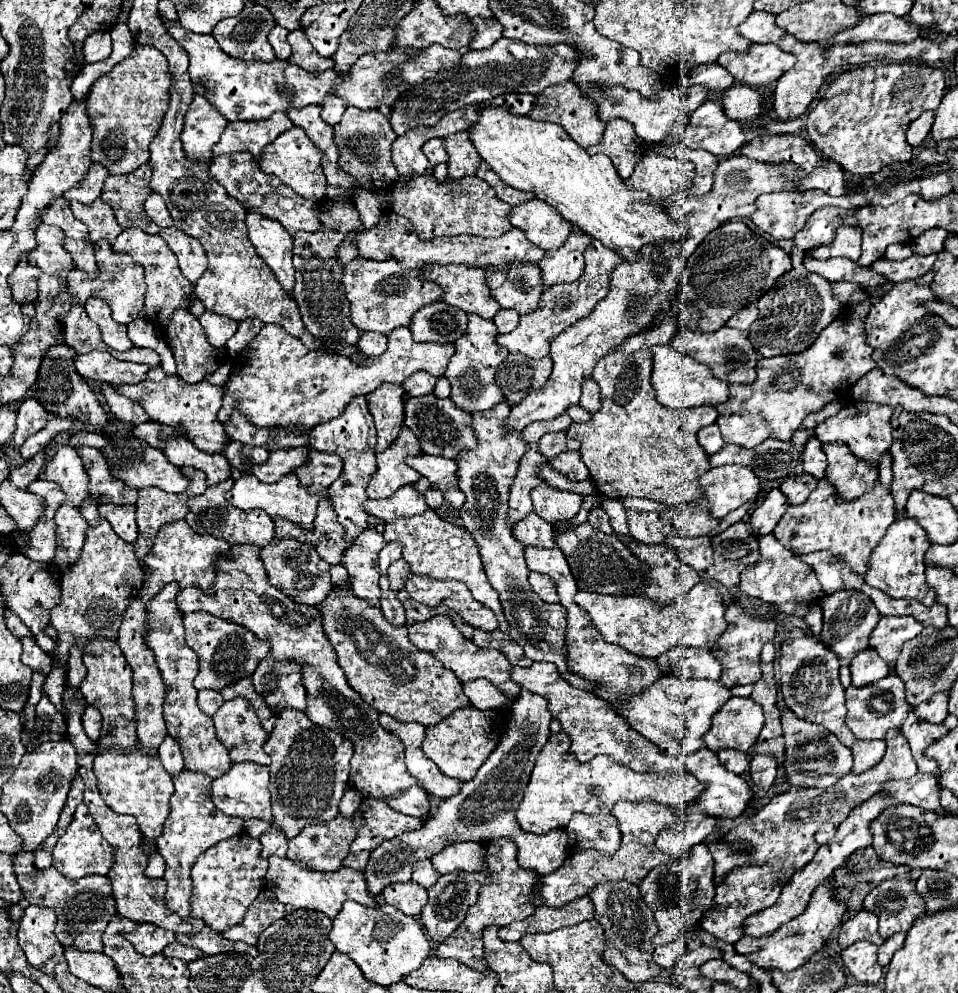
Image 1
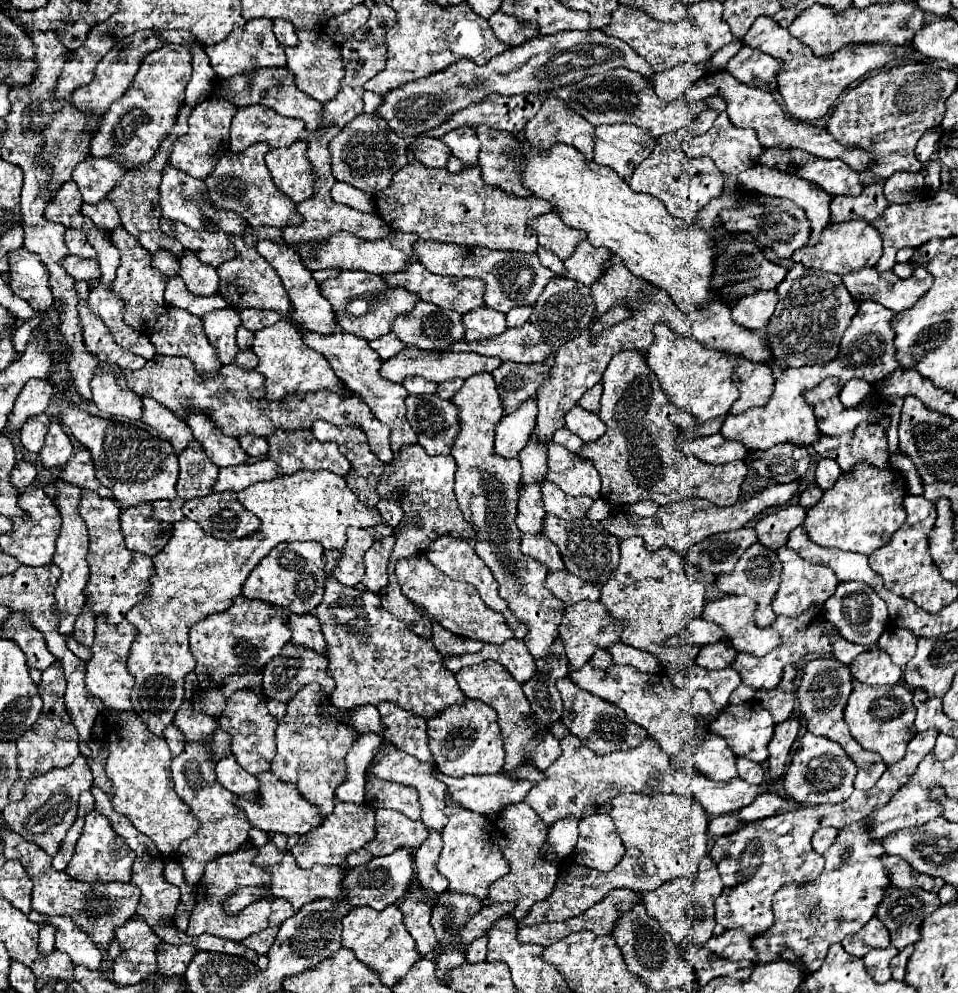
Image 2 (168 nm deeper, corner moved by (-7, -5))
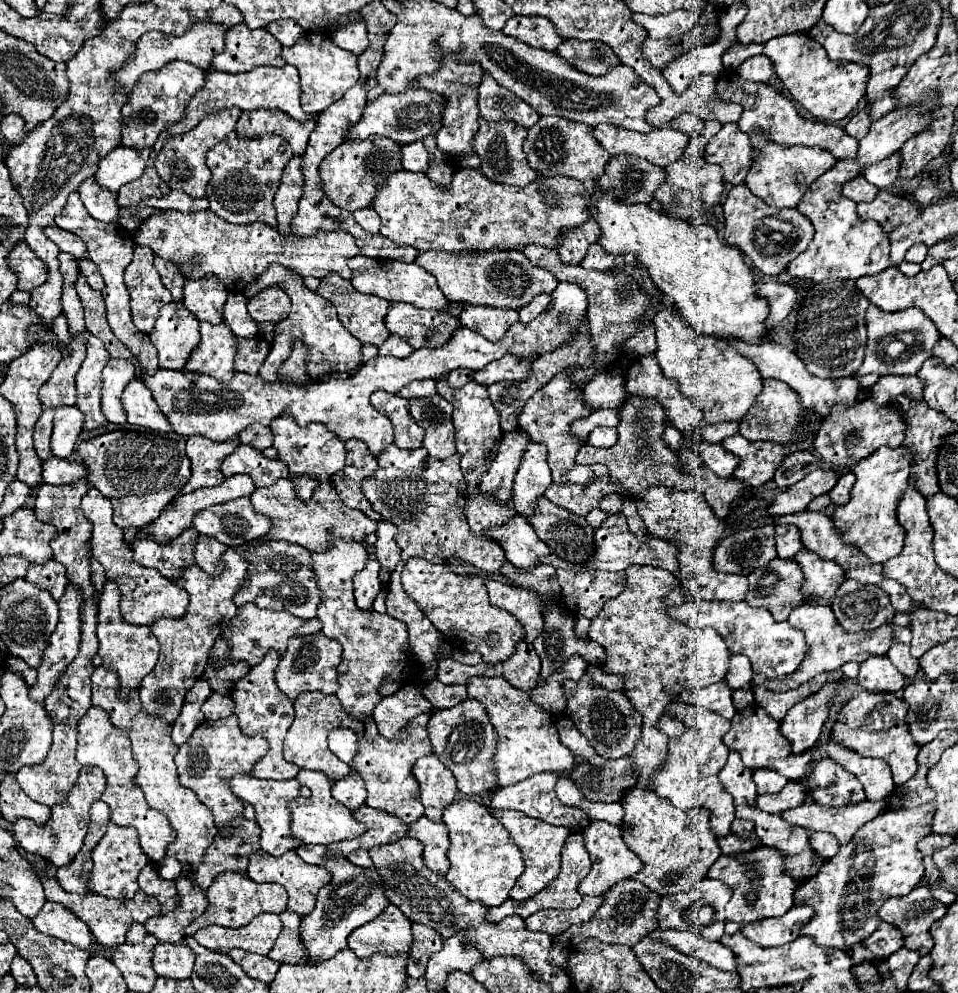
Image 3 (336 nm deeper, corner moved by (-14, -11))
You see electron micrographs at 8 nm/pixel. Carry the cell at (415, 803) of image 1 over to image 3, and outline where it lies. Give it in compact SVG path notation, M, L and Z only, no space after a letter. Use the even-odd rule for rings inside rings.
M424 713L424 715L418 715L412 723L408 723L406 731L402 731L400 743L386 741L384 737L378 737L374 743L364 743L362 733L358 733L358 753L354 755L354 761L350 765L352 773L362 775L366 783L366 789L368 789L366 805L386 811L390 815L396 815L406 825L418 821L424 815L424 807L420 803L420 789L412 775L412 765L416 763L418 757L432 753L432 745L428 741L428 731L426 731L428 719L430 719L430 713Z

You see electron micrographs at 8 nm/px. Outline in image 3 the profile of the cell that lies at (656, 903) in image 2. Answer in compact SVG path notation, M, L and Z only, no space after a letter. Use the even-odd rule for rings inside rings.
M704 879L690 891L666 895L660 899L658 907L658 925L662 929L674 929L674 931L696 931L704 939L718 941L724 935L724 905L730 901L732 889L726 887L726 883L716 879Z

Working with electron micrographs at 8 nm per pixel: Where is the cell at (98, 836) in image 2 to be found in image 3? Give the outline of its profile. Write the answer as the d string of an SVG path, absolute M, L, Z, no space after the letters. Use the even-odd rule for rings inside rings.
M108 823L104 837L92 851L92 861L94 861L94 867L92 867L90 881L88 881L90 891L110 897L110 899L130 899L138 891L136 879L138 879L140 869L148 863L148 857L144 855L140 847L134 827L120 827L120 825Z

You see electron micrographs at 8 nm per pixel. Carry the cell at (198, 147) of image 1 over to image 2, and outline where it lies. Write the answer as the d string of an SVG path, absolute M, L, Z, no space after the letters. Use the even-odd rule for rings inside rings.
M209 99L199 103L189 117L189 131L175 139L171 147L169 165L185 171L195 179L205 179L207 173L211 173L211 167L215 167L215 161L219 161L219 157L229 149L229 125L235 111L235 105L221 99Z

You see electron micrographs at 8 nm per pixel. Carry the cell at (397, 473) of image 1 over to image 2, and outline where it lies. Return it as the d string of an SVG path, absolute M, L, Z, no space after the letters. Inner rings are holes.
M381 499L381 501L377 503L377 509L379 509L379 513L381 513L383 525L391 527L393 531L395 531L395 527L403 521L403 511L399 509L397 501L393 501L393 499Z

